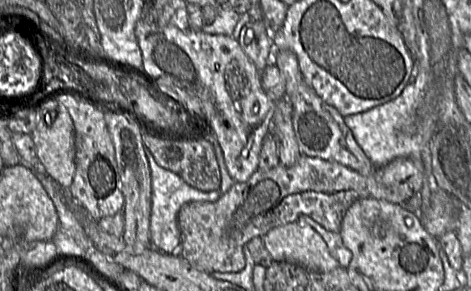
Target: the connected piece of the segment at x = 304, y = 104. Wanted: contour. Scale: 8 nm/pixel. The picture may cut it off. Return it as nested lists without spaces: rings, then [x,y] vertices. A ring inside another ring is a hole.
[[[275,50],[271,63],[281,71],[286,82],[285,96],[292,104],[293,130],[302,154],[338,162],[363,176],[375,171],[375,166],[358,145],[344,117],[333,106],[323,101],[305,82],[296,55],[290,50]]]

